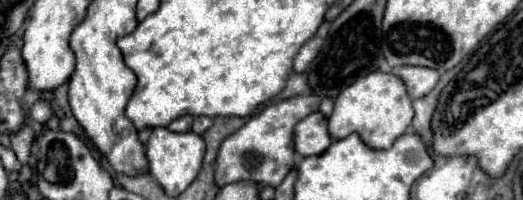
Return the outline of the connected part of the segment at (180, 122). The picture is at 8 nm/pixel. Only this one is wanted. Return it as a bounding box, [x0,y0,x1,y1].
[169,116,193,132]

